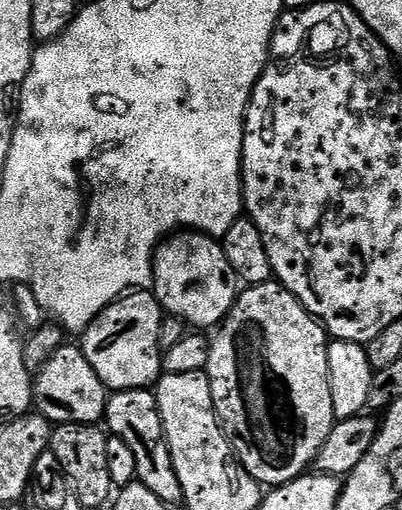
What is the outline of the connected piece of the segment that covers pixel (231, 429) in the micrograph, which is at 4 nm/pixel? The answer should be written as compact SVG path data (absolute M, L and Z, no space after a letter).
M273 279L261 285L247 286L237 296L236 301L232 304L232 310L229 311L219 328L215 330L214 336L210 341L210 359L206 372L216 408L216 418L219 419L220 425L224 429L224 434L228 444L232 446L236 460L255 481L260 482L261 486L275 487L285 485L287 481L293 481L315 462L322 443L326 443L326 435L330 435L332 426L337 422L334 415L334 399L330 395L330 379L328 378L328 346L330 344L328 330L304 308L304 304L289 289L285 289L279 281Z

